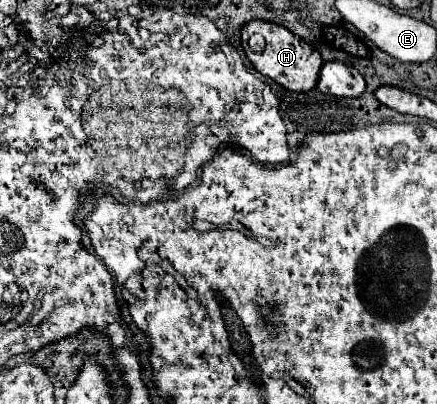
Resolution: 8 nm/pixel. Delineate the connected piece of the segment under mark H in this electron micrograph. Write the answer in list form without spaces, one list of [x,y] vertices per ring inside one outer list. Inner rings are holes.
[[[253,19],[253,21],[245,23],[243,29],[241,29],[241,45],[243,45],[245,55],[249,57],[249,61],[251,61],[265,77],[273,79],[275,83],[283,85],[283,87],[289,89],[289,91],[297,91],[297,93],[309,91],[309,89],[313,89],[313,87],[317,85],[317,81],[319,81],[319,71],[321,71],[321,67],[323,67],[321,55],[317,53],[317,49],[315,49],[313,45],[305,43],[299,35],[291,33],[287,27],[281,27],[281,25],[269,23],[269,21],[261,21],[261,19]],[[253,33],[259,33],[259,35],[265,37],[265,49],[263,49],[263,53],[251,51],[251,47],[249,47],[247,41],[249,41],[249,37],[251,37]]]

